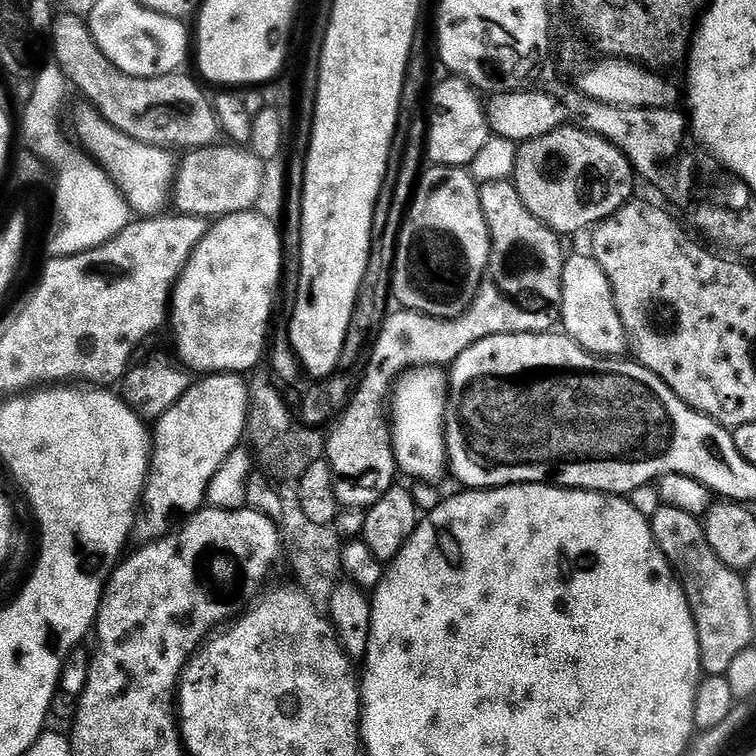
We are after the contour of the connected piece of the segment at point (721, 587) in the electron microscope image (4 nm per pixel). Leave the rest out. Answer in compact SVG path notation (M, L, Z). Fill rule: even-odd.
M660 504L657 509L650 516L652 537L656 539L664 559L672 565L680 588L688 599L700 643L700 667L707 675L723 676L727 673L728 662L754 644L745 577L733 568L727 568L718 554L714 554L704 537L704 525L697 517L686 514L686 510L678 510L672 504Z

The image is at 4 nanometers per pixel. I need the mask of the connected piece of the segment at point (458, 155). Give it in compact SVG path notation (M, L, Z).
M452 78L449 84L440 84L432 92L433 116L428 120L428 156L433 165L450 168L471 165L475 155L489 140L488 113L468 84L471 83L467 79Z

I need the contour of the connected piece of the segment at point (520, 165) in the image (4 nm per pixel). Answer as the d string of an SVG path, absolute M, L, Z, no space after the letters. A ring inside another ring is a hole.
M561 126L523 141L516 149L516 164L510 179L516 185L518 198L526 202L526 210L530 210L530 214L534 214L538 222L551 228L560 238L570 235L571 232L580 232L583 228L591 229L633 199L634 173L624 151L606 138L575 126Z

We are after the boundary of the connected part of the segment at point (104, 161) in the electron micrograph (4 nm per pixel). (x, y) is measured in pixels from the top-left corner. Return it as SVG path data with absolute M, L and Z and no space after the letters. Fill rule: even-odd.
M87 110L80 116L76 124L75 135L88 136L84 144L92 144L92 140L104 140L108 148L96 148L95 162L107 172L108 176L116 183L116 188L124 196L129 209L137 217L153 218L161 215L164 208L164 191L166 193L173 187L177 173L177 161L172 161L173 153L163 148L154 148L142 144L133 137L113 128L95 110Z

